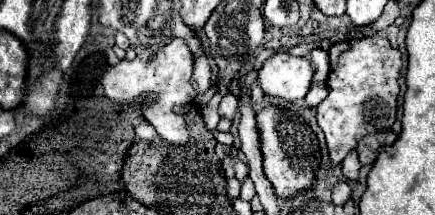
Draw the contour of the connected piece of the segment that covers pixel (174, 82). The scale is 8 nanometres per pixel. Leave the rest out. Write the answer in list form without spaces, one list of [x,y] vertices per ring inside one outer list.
[[[177,37],[169,45],[165,45],[159,53],[155,53],[149,63],[143,63],[139,59],[133,59],[133,61],[123,59],[115,67],[109,67],[101,77],[101,85],[109,99],[123,101],[123,103],[137,103],[139,97],[153,95],[155,101],[153,105],[145,109],[145,119],[157,129],[157,133],[167,143],[185,145],[189,141],[189,129],[187,129],[185,119],[175,113],[175,107],[185,107],[197,97],[191,84],[193,61],[195,61],[193,51],[187,47],[185,39]]]

